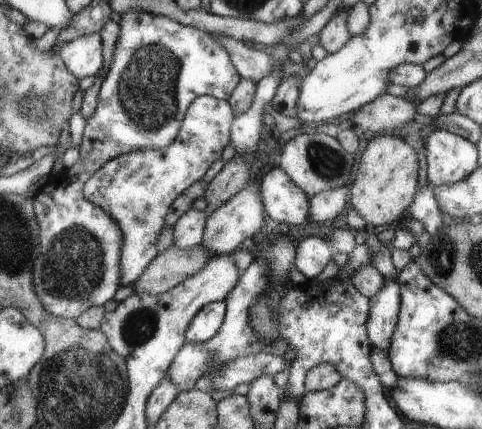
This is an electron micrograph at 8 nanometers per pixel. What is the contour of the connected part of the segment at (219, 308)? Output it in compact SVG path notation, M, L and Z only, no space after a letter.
M215 301L201 309L191 321L186 337L189 343L211 340L221 330L227 314L227 301Z

